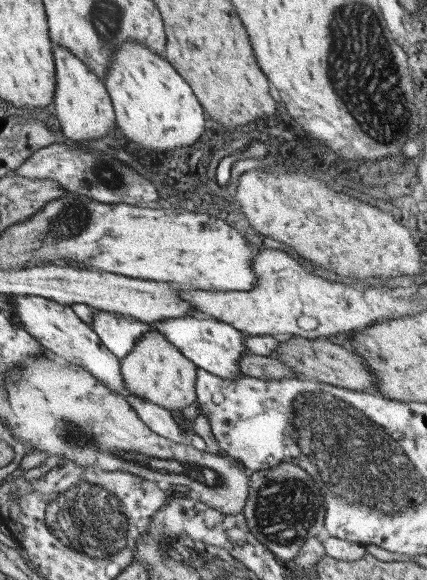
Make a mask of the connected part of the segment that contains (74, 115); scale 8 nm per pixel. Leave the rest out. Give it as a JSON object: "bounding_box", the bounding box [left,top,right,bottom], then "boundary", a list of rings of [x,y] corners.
{"bounding_box":[52,44,116,141],"boundary":[[[52,44],[55,64],[56,92],[52,109],[62,131],[73,141],[87,141],[90,138],[105,137],[116,125],[116,115],[104,80],[99,79],[76,55],[68,49]]]}

